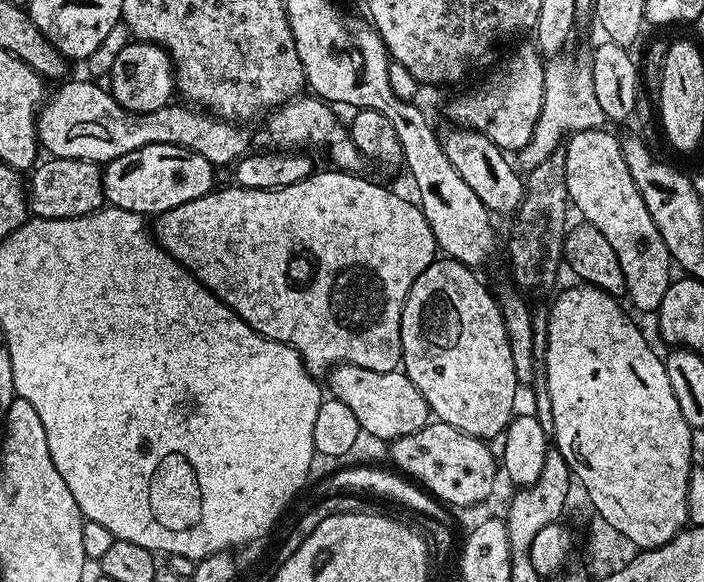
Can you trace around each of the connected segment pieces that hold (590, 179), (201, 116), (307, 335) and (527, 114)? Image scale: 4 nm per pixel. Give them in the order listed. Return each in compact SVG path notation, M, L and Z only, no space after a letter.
M591 128L569 135L565 154L564 192L572 199L572 204L581 212L583 219L597 230L606 234L606 242L610 242L614 254L618 254L618 262L622 266L622 274L626 278L626 300L629 300L640 312L655 313L659 309L662 297L674 279L674 261L666 250L666 242L662 242L662 234L658 234L658 226L654 226L654 218L650 218L650 210L646 210L646 202L642 202L642 194L638 194L638 186L634 186L634 178L630 178L630 170L626 170L626 158L620 149L621 141L616 140L612 132L604 128Z
M92 78L84 80L69 79L69 84L61 83L60 92L51 93L50 99L41 107L36 117L36 139L39 147L44 148L49 157L78 158L79 160L95 160L107 162L114 158L122 158L122 154L130 154L142 146L151 144L173 144L179 148L189 148L202 154L214 166L220 164L235 165L242 156L253 151L252 136L247 132L247 127L231 120L221 120L219 116L209 114L204 110L197 110L183 103L169 102L164 107L153 112L128 112L114 99L107 87L99 88L97 81Z
M313 171L305 180L294 182L294 186L281 188L229 188L217 187L207 192L202 198L194 198L194 202L186 202L182 206L174 206L174 210L166 210L155 217L154 239L161 248L170 253L183 268L188 269L201 284L205 284L214 295L228 308L233 308L239 316L258 334L283 344L289 344L304 359L306 370L311 376L320 378L337 364L353 364L366 370L379 372L395 372L401 367L400 323L402 322L402 306L406 302L406 294L410 286L437 259L436 239L422 214L419 203L403 200L396 192L383 188L380 184L368 184L364 174L355 172Z
M531 43L516 48L477 88L456 96L448 104L448 116L453 125L472 128L486 134L505 153L516 154L536 135L538 114L546 94L544 64L539 52Z

